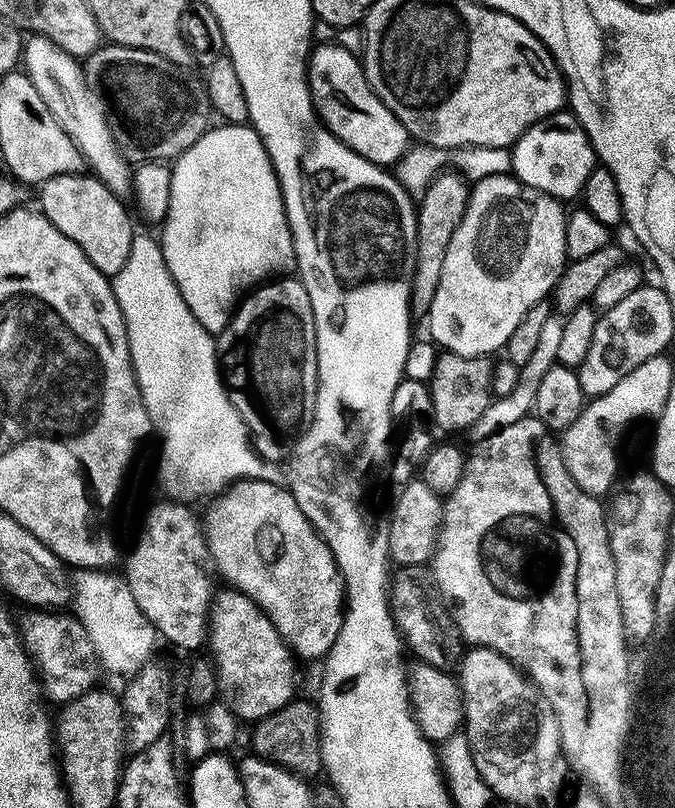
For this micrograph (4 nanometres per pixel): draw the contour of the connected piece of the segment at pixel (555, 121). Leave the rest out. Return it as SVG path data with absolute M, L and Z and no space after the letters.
M565 110L535 124L520 137L512 150L513 175L525 188L545 193L561 202L576 201L598 166L596 151L585 130L571 111Z

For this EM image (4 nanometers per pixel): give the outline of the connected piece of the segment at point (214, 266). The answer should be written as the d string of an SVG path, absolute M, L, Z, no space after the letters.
M224 124L219 127L214 129L213 132L206 133L177 164L174 164L172 168L172 189L170 190L170 210L168 211L168 219L162 225L162 231L164 231L164 236L162 235L164 265L168 267L169 274L174 278L186 306L190 306L190 314L194 314L194 318L198 318L198 322L214 338L218 338L224 333L226 326L232 321L233 312L236 311L245 293L271 281L273 278L279 277L281 274L291 273L288 271L293 271L296 268L294 238L290 230L290 222L286 218L286 206L282 198L282 190L272 160L268 156L267 150L264 149L264 143L260 140L256 129L251 126Z

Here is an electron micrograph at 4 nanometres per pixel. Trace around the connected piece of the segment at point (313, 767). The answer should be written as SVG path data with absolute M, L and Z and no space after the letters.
M297 698L287 704L278 714L259 721L255 725L251 750L257 757L268 760L280 768L301 778L321 775L324 772L322 742L320 741L320 709L303 698Z

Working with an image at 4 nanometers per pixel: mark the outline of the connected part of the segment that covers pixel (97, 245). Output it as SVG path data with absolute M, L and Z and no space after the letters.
M91 174L56 176L47 180L39 192L38 208L46 219L77 244L101 274L116 277L130 258L134 235L132 216L124 206L125 201Z

